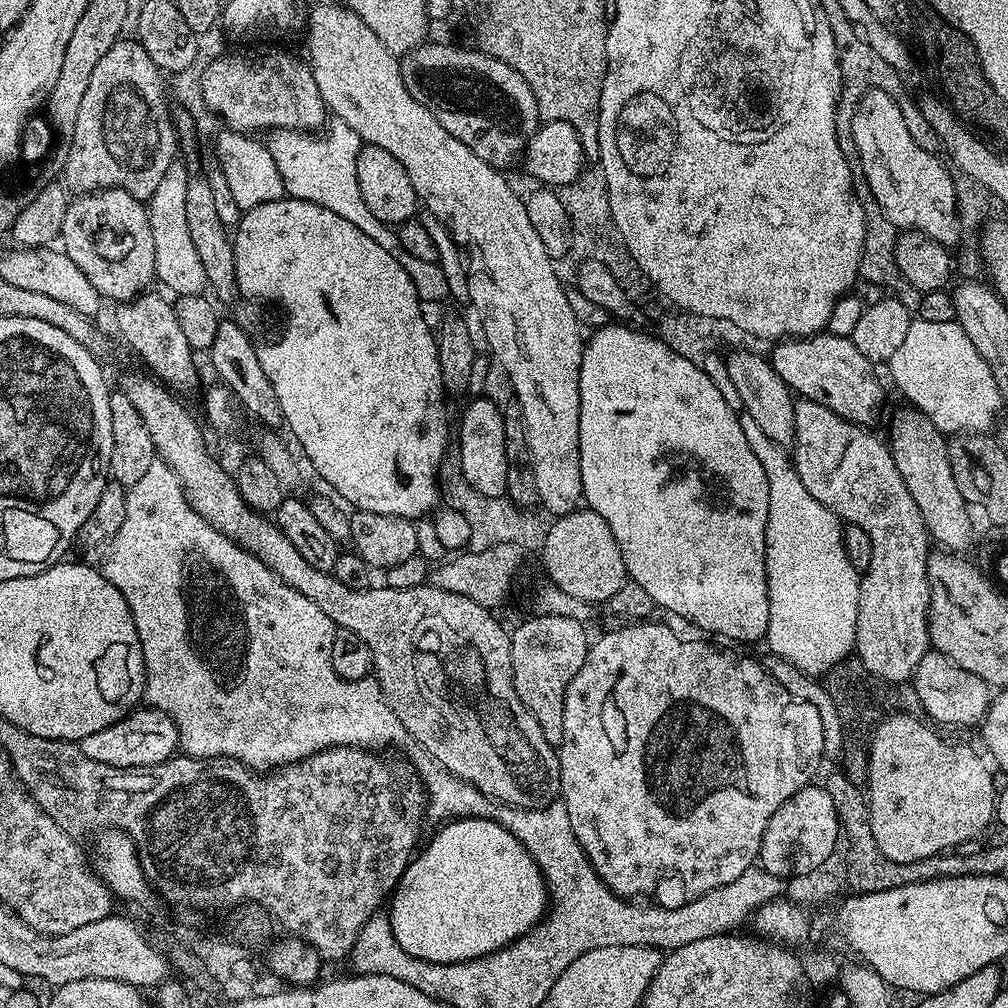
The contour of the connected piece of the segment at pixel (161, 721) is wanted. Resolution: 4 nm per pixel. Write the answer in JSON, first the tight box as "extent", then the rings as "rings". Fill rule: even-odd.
{"extent":[78,706,180,768],"rings":[[[140,706],[122,717],[118,722],[90,734],[90,738],[78,741],[82,754],[115,768],[141,768],[154,766],[177,755],[180,739],[174,722],[164,712],[151,706]]]}

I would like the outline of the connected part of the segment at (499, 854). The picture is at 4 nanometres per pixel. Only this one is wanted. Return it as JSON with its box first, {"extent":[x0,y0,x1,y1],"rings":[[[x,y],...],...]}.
{"extent":[386,816,550,964],"rings":[[[465,816],[453,818],[437,828],[440,829],[433,834],[432,841],[425,848],[423,845],[409,860],[408,869],[401,874],[400,881],[396,883],[390,903],[387,905],[389,908],[386,908],[390,930],[398,942],[398,946],[402,946],[402,950],[406,950],[406,954],[435,964],[457,964],[467,960],[476,960],[480,956],[489,956],[491,952],[497,952],[499,948],[505,948],[507,944],[512,944],[518,937],[527,934],[535,924],[539,924],[544,919],[550,903],[544,876],[540,873],[540,868],[534,862],[532,855],[526,850],[526,846],[522,846],[522,842],[518,842],[518,838],[514,838],[514,834],[510,834],[510,830],[506,830],[506,826],[502,826],[497,820]]]}

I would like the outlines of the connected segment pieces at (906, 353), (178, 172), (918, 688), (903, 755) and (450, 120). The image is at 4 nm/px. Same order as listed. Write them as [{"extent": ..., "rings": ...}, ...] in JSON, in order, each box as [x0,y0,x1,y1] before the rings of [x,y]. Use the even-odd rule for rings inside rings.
[{"extent":[890,319,1002,434],"rings":[[[913,319],[906,339],[890,362],[892,380],[900,387],[907,403],[930,418],[939,432],[963,434],[989,431],[988,427],[1002,411],[1000,391],[990,374],[990,366],[982,354],[974,350],[974,342],[966,338],[966,330],[955,320],[950,322],[926,322]]]},{"extent":[146,162,208,297],"rings":[[[174,162],[168,167],[166,174],[162,174],[162,182],[158,182],[158,190],[154,190],[152,199],[146,204],[150,230],[154,234],[156,280],[177,297],[198,295],[208,288],[206,270],[202,270],[202,261],[198,258],[198,250],[194,250],[194,242],[190,242],[190,230],[186,226],[186,186],[190,172],[183,166],[183,163]]]},{"extent":[910,650,991,726],"rings":[[[929,650],[918,664],[910,681],[911,687],[925,712],[937,725],[950,726],[979,725],[991,703],[989,686],[978,675],[964,671],[947,657],[935,650]]]},{"extent":[866,712,998,864],"rings":[[[900,712],[897,716],[885,715],[870,736],[866,785],[870,830],[878,850],[894,862],[905,864],[941,855],[960,842],[972,841],[994,820],[998,788],[992,785],[992,776],[983,758],[964,744],[943,740],[935,727],[929,727],[918,717]]]},{"extent":[399,42,542,170],"rings":[[[425,42],[399,57],[400,77],[402,82],[406,82],[406,90],[410,90],[413,98],[422,102],[426,110],[433,112],[438,122],[442,122],[442,126],[446,126],[446,130],[454,134],[454,138],[458,138],[458,142],[462,142],[493,168],[504,170],[507,169],[507,164],[512,164],[515,160],[517,163],[518,153],[528,145],[528,139],[536,133],[542,121],[538,106],[534,102],[534,94],[530,86],[526,86],[522,74],[518,74],[510,66],[506,66],[506,62],[493,56],[487,57],[486,62],[479,55],[476,56],[468,56],[466,49],[455,48],[452,44]],[[480,111],[496,112],[496,124],[490,125],[489,128],[480,128],[480,123],[484,120]]]}]

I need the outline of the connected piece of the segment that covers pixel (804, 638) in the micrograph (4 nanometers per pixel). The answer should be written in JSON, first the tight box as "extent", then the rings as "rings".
{"extent":[740,415,861,671],"rings":[[[741,415],[740,425],[742,434],[746,434],[746,442],[750,442],[750,450],[754,450],[758,462],[762,462],[762,470],[766,470],[766,482],[770,486],[770,510],[764,539],[764,565],[768,583],[767,651],[773,656],[788,656],[788,659],[800,664],[801,670],[820,671],[844,655],[855,636],[861,573],[850,566],[850,560],[846,558],[840,517],[822,506],[822,502],[818,502],[818,498],[814,498],[814,494],[802,486],[802,478],[798,478],[789,453],[781,445],[766,438],[765,432],[754,423],[754,418]]]}

